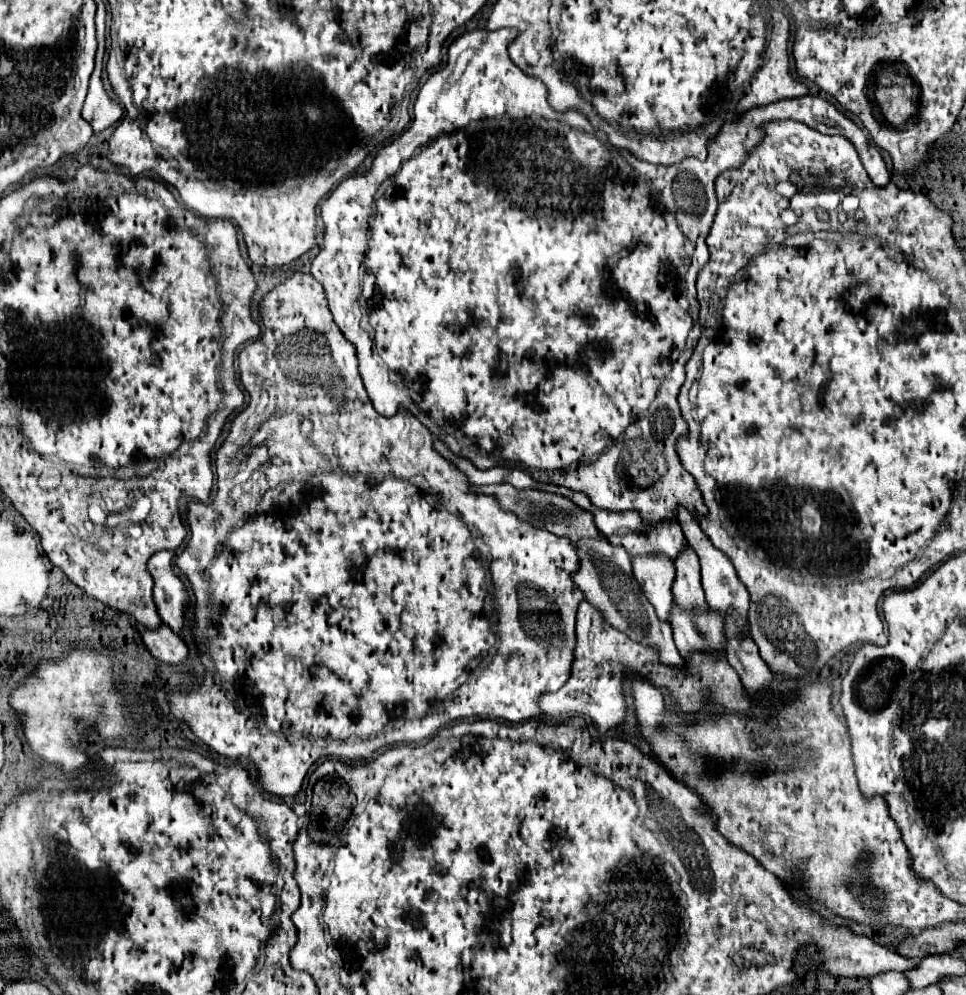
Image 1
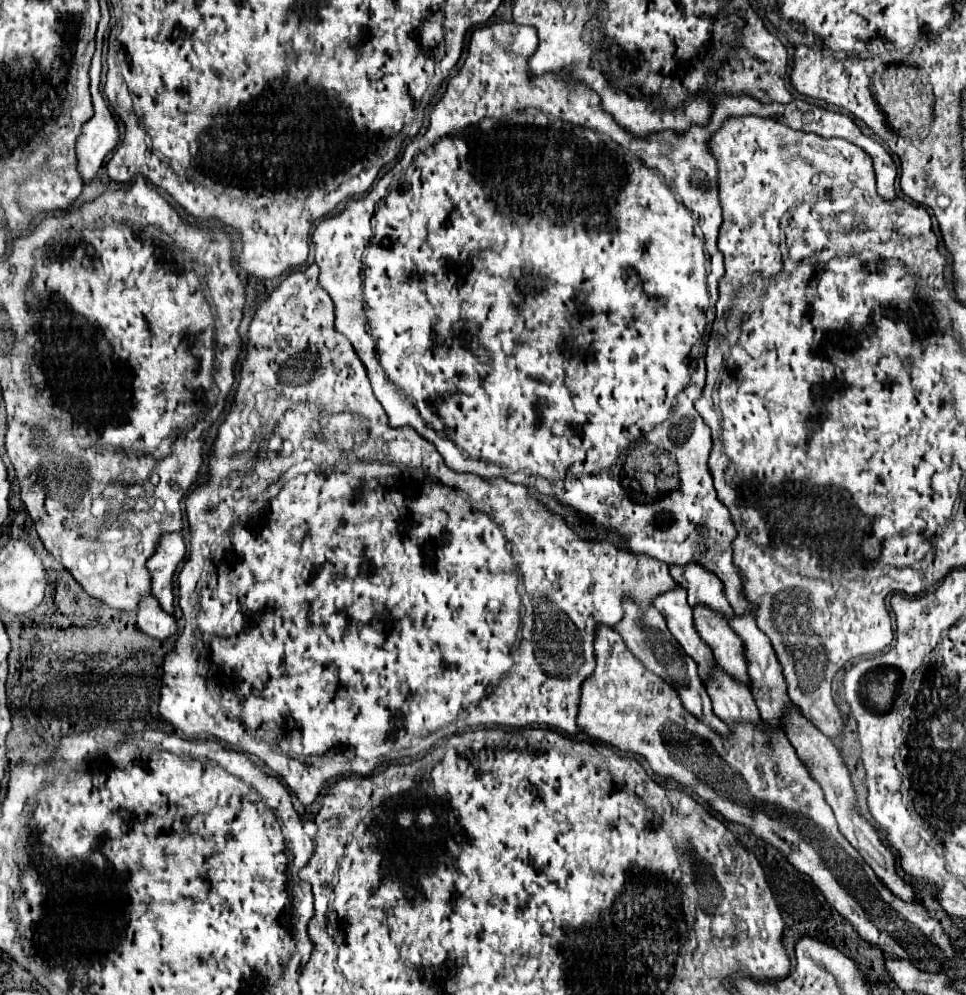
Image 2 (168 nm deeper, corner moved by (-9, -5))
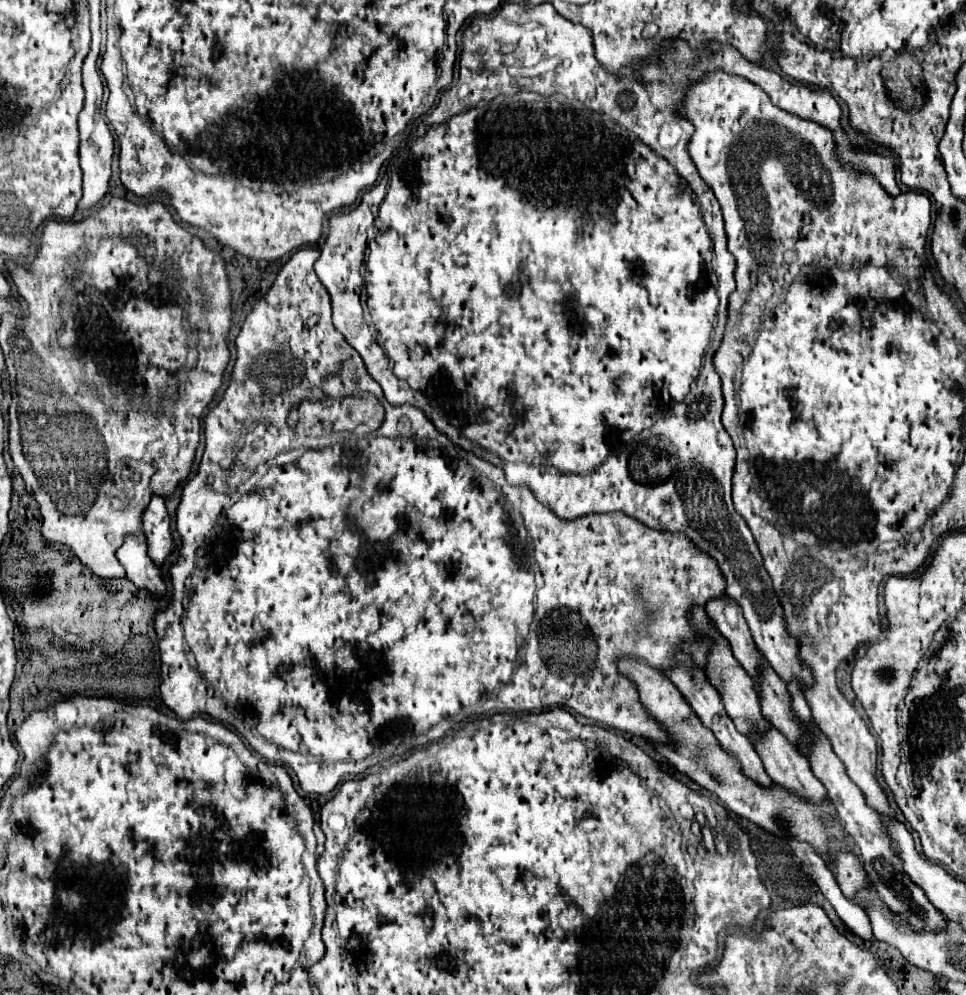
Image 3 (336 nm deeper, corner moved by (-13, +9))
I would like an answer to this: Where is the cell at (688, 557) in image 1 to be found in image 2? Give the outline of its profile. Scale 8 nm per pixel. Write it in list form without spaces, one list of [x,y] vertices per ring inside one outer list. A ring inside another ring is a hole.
[[[694,610],[694,624],[698,634],[712,646],[718,666],[730,678],[750,688],[748,658],[742,638],[728,626],[728,622],[720,622],[720,618],[708,614],[708,610]]]

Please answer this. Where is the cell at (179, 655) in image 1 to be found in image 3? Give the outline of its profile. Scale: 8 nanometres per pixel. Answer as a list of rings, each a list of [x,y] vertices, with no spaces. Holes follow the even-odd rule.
[[[128,536],[124,544],[116,552],[120,564],[126,570],[126,576],[132,584],[138,588],[148,590],[152,596],[164,596],[166,584],[160,576],[160,570],[152,564],[152,560],[146,554],[146,538],[140,536]]]

